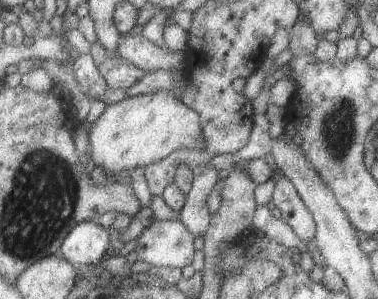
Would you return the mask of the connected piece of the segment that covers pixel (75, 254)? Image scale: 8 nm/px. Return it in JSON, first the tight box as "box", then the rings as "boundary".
{"box":[61,220,111,266],"boundary":[[[86,220],[76,225],[61,247],[62,257],[75,266],[97,264],[107,258],[111,228],[104,229],[96,221]]]}

